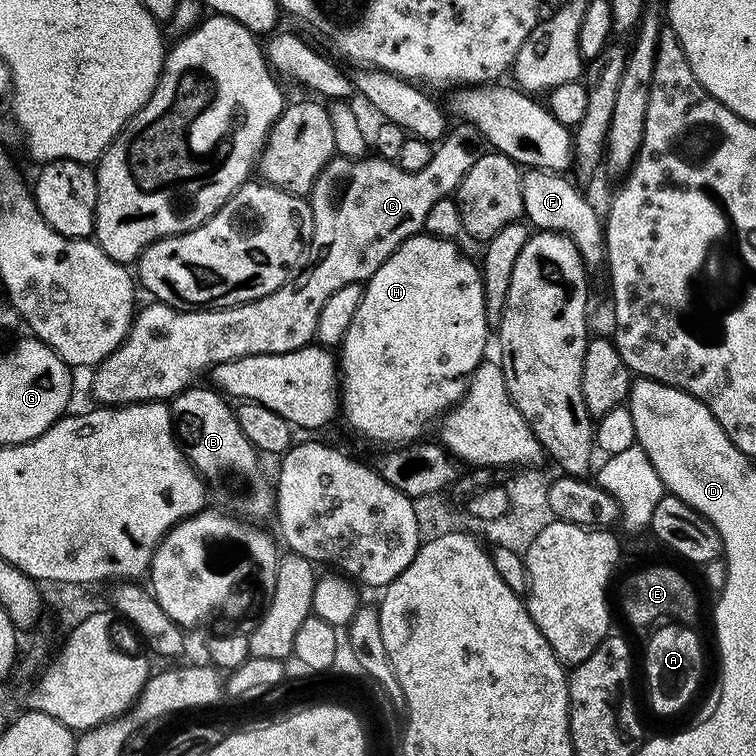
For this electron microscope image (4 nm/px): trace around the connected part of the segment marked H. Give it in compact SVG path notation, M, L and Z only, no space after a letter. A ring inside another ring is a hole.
M427 234L410 237L364 284L364 297L358 310L354 313L354 322L350 322L350 330L346 330L346 338L338 349L338 387L342 393L342 420L349 424L360 436L373 440L380 446L403 446L417 443L420 436L428 428L428 423L455 406L468 390L468 378L479 364L485 359L484 347L488 344L490 325L486 306L484 305L484 280L480 277L480 268L477 261L460 253L459 243L434 238Z

